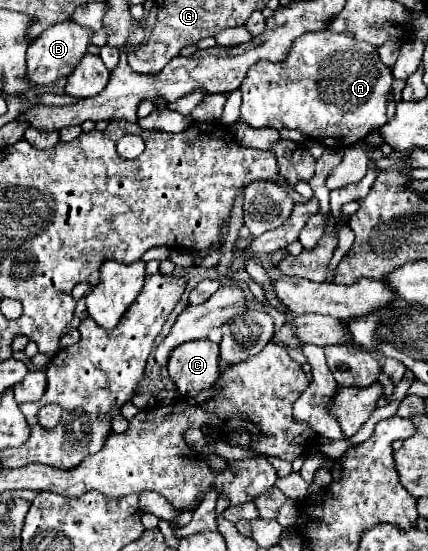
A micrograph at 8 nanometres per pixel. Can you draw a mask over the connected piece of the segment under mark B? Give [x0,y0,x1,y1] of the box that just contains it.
[26,20,90,86]

